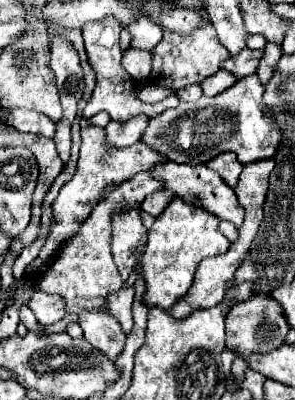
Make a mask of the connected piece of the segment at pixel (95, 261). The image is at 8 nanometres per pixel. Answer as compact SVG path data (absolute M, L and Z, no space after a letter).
M141 171L135 177L131 177L129 181L121 183L115 191L111 191L93 209L93 213L89 215L89 221L85 221L81 225L77 237L73 237L65 245L65 249L59 251L59 257L51 261L49 273L39 277L37 287L45 293L55 293L55 295L63 297L67 313L79 313L81 309L101 309L103 313L107 313L107 307L105 307L107 295L119 291L123 285L123 279L119 277L119 271L117 271L117 267L113 263L113 255L111 255L111 219L121 209L139 207L141 201L149 193L153 193L161 187L163 187L163 181L157 181L151 177L151 173Z

